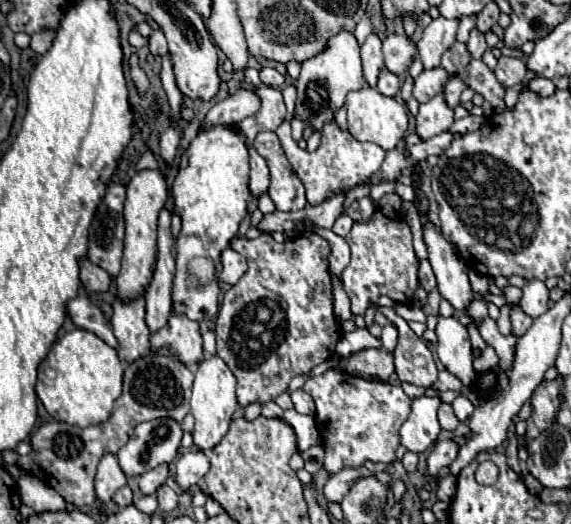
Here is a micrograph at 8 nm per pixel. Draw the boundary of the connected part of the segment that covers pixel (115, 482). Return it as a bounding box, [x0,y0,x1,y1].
[96,454,126,502]

